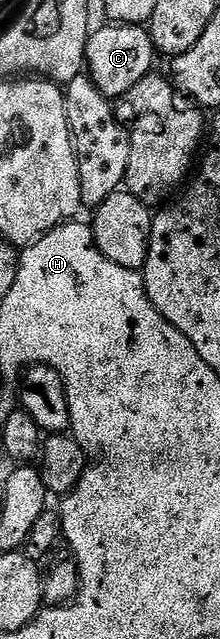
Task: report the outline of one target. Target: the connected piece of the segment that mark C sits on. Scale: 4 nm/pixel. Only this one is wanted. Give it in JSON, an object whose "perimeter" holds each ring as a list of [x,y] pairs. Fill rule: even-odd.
{"perimeter":[[[113,23],[92,32],[85,50],[85,66],[93,83],[110,101],[120,100],[144,75],[154,70],[155,52],[148,30],[135,23]]]}

